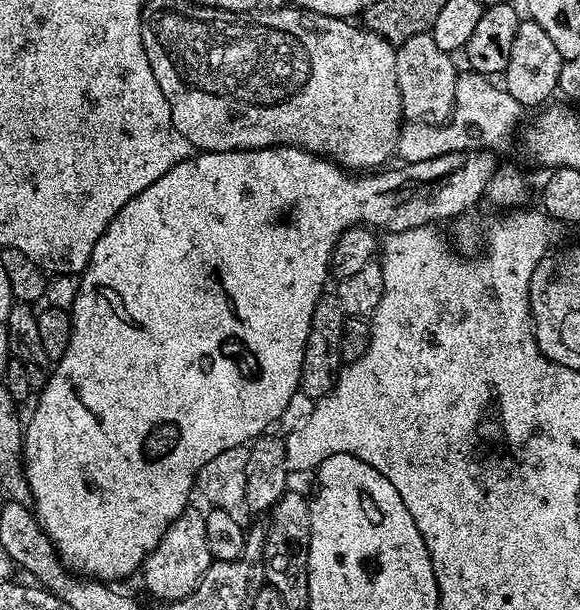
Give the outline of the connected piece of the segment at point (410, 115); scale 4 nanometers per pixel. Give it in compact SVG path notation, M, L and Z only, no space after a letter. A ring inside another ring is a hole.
M429 30L416 33L396 47L396 85L400 85L402 113L407 120L437 124L454 106L459 68L454 68L451 52L440 49Z

